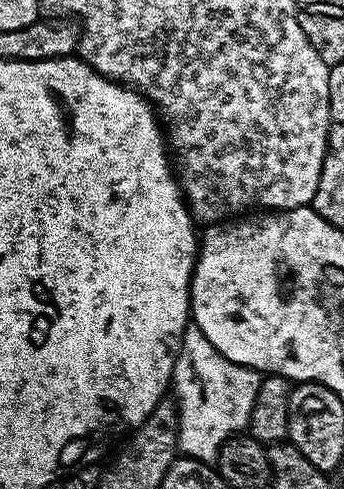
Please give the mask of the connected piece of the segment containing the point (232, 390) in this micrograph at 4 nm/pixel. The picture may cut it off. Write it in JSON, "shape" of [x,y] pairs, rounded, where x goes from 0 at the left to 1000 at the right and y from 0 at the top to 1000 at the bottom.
{"shape":[[[541,665],[497,781],[500,802],[515,802],[509,818],[526,849],[515,875],[517,920],[573,943],[628,945],[645,910],[721,871],[759,783],[762,773],[744,755],[672,742],[672,734],[613,710],[602,685],[590,685],[576,665]]]}

